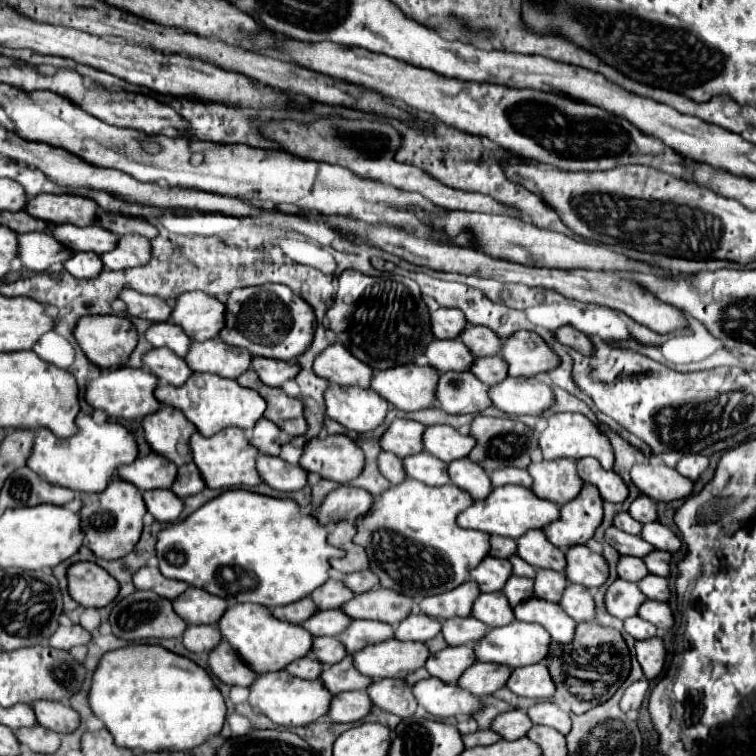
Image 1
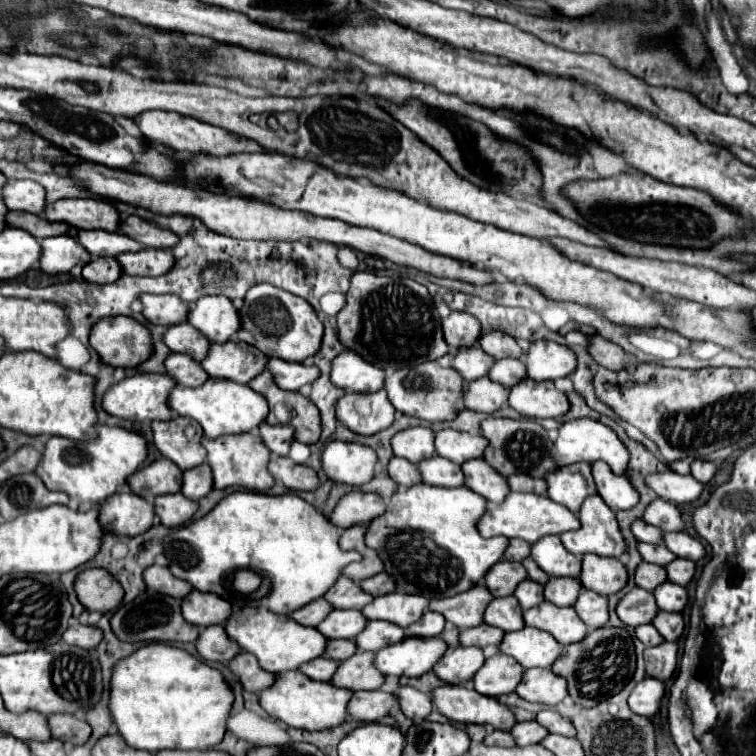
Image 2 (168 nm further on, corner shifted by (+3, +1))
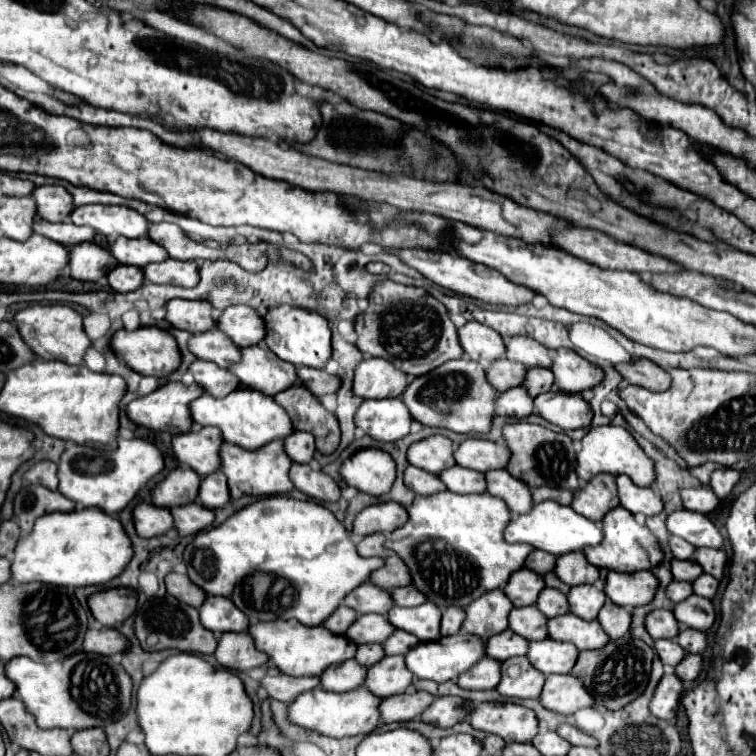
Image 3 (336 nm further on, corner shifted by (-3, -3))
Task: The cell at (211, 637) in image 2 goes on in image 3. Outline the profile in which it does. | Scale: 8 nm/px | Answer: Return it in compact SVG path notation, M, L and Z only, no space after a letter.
M225 632L219 638L215 658L223 668L229 670L249 670L263 666L267 656L255 650L249 632Z

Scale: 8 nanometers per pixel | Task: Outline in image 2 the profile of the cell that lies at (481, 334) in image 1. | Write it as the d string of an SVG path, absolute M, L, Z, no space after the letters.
M499 330L485 332L477 344L493 358L521 358L521 354L525 352L513 336Z

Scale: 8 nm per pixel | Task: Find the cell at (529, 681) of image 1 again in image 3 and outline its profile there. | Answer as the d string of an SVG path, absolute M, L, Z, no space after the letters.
M549 674L539 694L539 702L543 708L565 716L593 704L587 690L583 690L583 682L569 678L569 674Z

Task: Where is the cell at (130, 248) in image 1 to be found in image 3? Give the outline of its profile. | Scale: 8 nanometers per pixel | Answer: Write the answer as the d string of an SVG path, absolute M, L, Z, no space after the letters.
M167 258L163 262L151 262L141 268L143 276L153 284L175 284L175 286L195 286L199 282L197 262Z

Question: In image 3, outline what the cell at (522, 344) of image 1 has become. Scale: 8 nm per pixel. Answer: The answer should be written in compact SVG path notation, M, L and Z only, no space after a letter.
M559 348L555 352L551 372L555 376L555 386L563 392L581 392L593 388L603 378L599 366L581 358L569 348Z

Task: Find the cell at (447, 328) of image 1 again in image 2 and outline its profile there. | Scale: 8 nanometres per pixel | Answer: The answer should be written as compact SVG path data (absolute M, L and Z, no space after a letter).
M451 312L449 318L443 320L443 334L445 334L445 342L451 348L465 348L465 346L473 346L477 342L477 338L481 336L481 324L477 322L477 318L473 318L467 312Z

